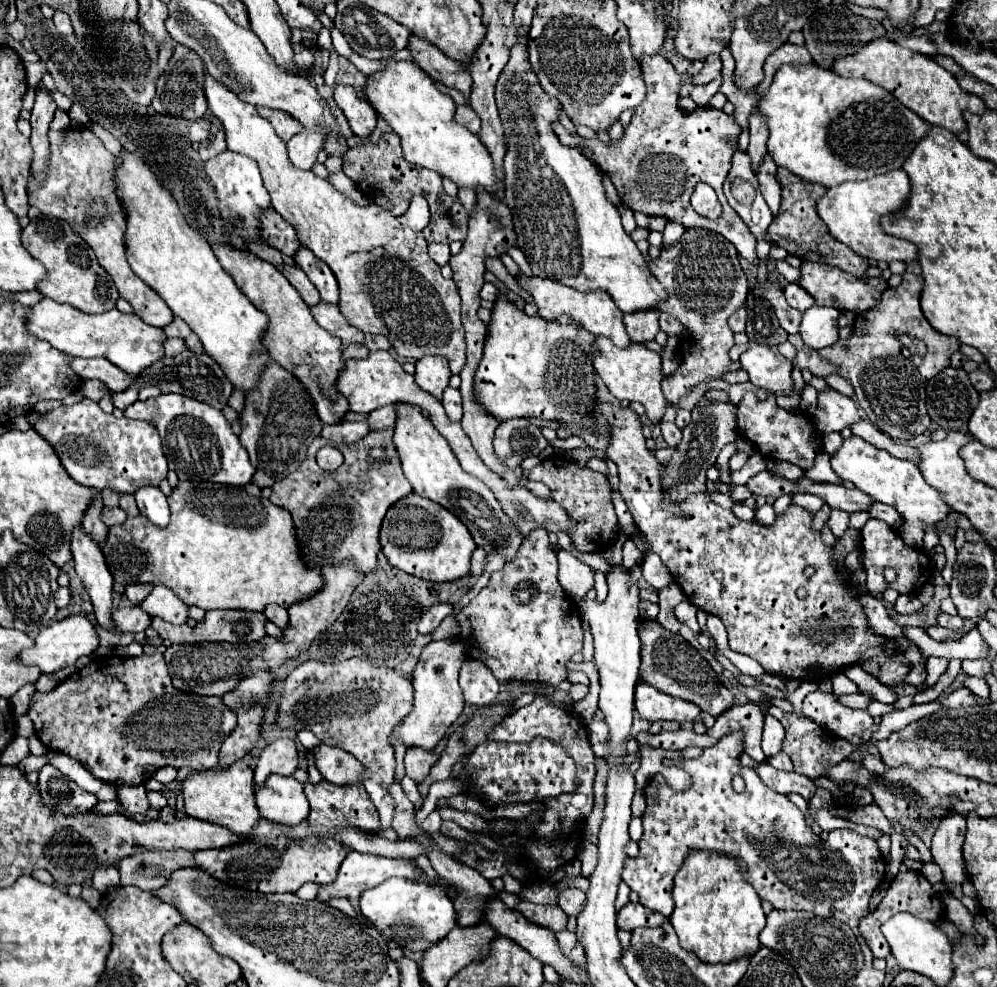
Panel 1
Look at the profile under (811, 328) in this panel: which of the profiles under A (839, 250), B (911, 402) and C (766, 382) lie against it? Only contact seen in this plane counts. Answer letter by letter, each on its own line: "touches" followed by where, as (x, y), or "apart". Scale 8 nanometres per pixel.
A: apart
B: touches (828, 345)
C: apart

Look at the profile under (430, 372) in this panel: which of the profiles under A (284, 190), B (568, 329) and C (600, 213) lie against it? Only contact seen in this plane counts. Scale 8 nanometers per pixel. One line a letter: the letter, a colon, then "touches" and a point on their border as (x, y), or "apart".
A: touches (438, 355)
B: apart
C: apart

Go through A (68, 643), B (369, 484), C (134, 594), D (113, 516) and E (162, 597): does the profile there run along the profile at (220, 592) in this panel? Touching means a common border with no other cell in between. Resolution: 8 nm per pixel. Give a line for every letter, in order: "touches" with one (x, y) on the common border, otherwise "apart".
A: apart
B: touches (295, 534)
C: touches (140, 582)
D: touches (119, 524)
E: touches (173, 593)

